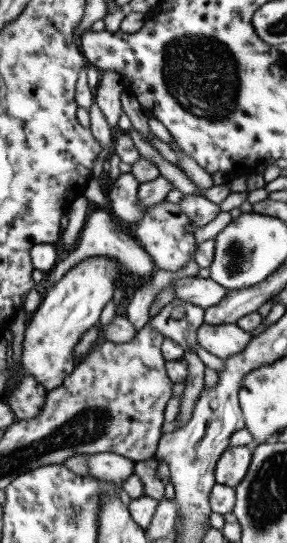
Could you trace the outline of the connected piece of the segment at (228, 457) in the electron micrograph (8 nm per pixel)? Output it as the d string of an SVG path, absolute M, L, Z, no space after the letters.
M251 445L229 446L216 461L214 479L220 485L236 487L246 475L251 455Z

